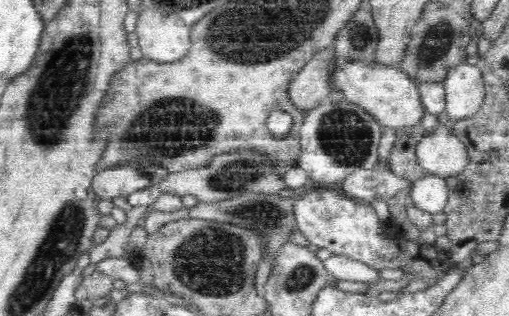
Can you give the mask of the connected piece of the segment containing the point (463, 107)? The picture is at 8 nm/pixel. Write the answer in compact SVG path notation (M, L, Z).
M466 61L455 64L448 69L443 83L445 111L449 118L461 120L477 113L482 103L482 97L484 97L484 86L482 85L482 74L479 65L470 65Z

